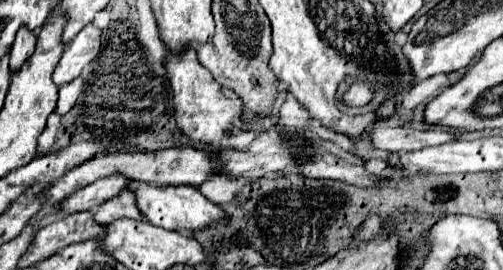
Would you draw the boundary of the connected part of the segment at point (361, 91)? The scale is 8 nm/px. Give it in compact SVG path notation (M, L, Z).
M354 81L352 87L346 91L344 95L344 101L348 105L364 105L370 101L370 87L362 81Z

